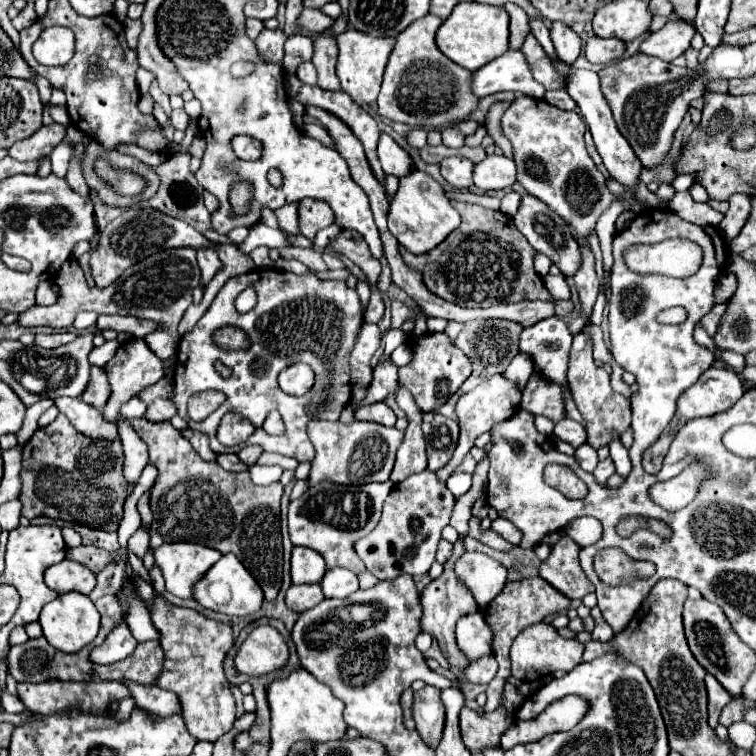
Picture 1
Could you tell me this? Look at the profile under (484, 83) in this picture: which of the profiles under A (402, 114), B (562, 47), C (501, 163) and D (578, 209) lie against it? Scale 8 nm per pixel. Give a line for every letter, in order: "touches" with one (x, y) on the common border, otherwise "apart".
A: touches (470, 88)
B: apart
C: apart
D: touches (532, 96)

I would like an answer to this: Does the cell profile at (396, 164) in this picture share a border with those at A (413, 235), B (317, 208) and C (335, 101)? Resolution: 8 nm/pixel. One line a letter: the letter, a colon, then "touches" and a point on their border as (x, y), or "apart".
A: touches (408, 172)
B: apart
C: touches (377, 157)

